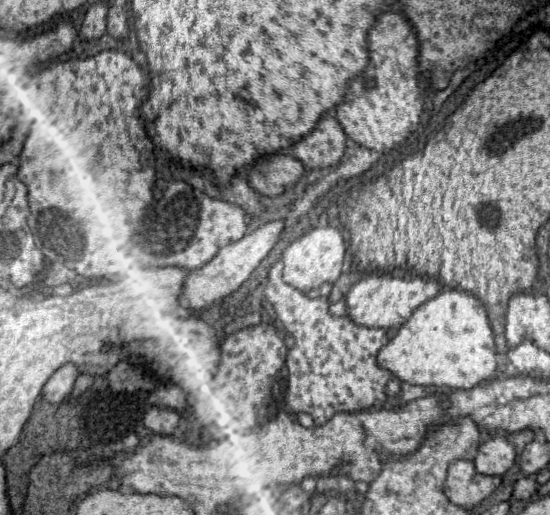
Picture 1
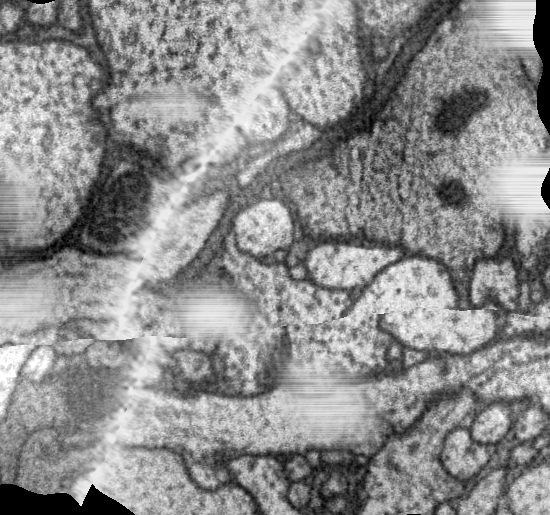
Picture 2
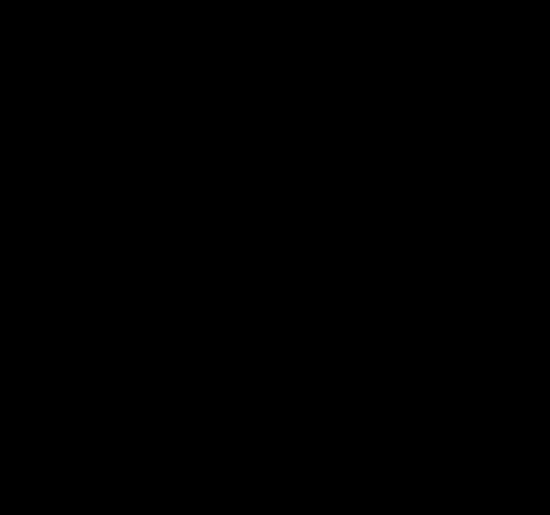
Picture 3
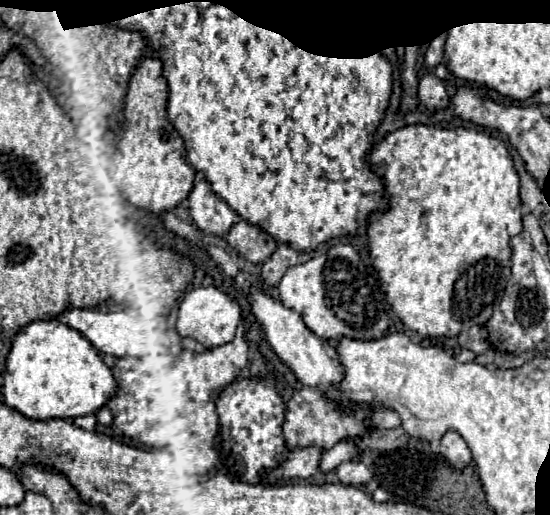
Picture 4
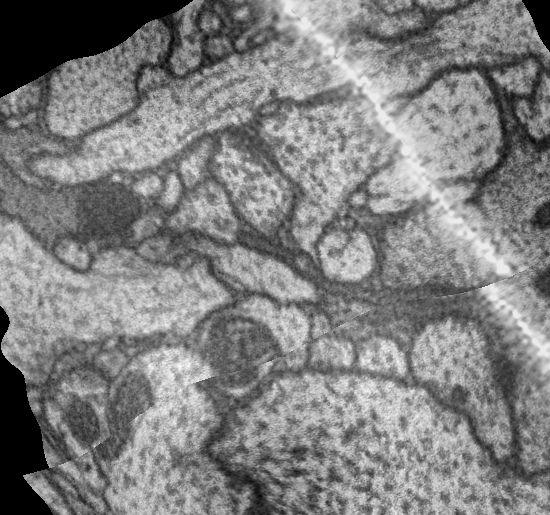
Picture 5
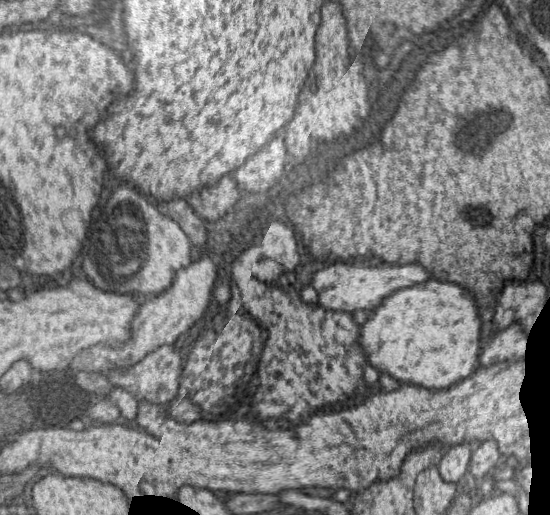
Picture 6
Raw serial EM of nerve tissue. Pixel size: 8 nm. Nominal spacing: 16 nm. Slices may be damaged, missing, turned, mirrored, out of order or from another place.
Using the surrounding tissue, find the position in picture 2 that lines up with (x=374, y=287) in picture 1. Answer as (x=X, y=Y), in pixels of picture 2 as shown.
(x=331, y=252)

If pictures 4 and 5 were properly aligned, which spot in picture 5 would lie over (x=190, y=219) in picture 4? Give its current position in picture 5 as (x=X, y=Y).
(x=393, y=337)

